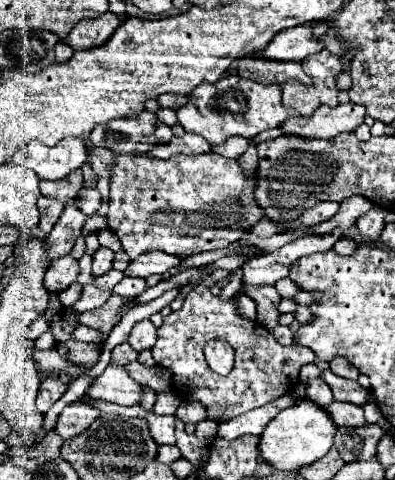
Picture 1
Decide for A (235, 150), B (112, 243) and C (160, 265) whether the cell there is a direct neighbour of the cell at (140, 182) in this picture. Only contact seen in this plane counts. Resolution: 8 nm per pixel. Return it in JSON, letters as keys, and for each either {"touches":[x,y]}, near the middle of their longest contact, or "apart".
{"A":{"touches":[224,156]},"B":{"touches":[116,236]},"C":{"touches":[158,250]}}

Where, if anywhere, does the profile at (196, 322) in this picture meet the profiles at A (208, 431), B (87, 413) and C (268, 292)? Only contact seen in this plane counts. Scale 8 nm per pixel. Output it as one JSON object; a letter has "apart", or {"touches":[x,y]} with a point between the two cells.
{"A":{"touches":[212,421]},"B":"apart","C":{"touches":[262,325]}}

